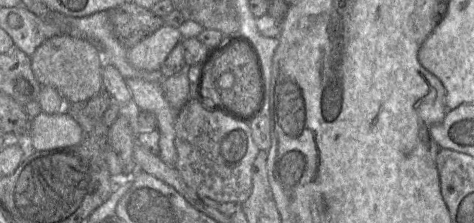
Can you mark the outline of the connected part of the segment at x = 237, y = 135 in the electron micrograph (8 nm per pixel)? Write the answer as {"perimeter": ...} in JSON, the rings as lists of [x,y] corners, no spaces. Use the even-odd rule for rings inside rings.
{"perimeter":[[[190,98],[175,122],[176,169],[199,196],[219,203],[243,203],[252,192],[252,168],[260,151],[249,124],[209,110],[201,100]]]}

